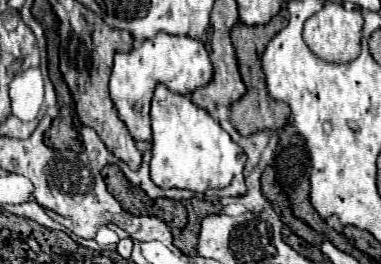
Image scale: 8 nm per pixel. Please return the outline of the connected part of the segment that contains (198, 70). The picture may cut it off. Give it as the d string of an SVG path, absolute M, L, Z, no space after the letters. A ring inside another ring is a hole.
M166 32L142 42L130 52L116 52L110 76L110 98L120 120L126 124L134 140L152 140L150 130L150 100L158 84L168 86L176 94L192 94L196 88L212 80L212 64L202 42L190 36L172 36Z

